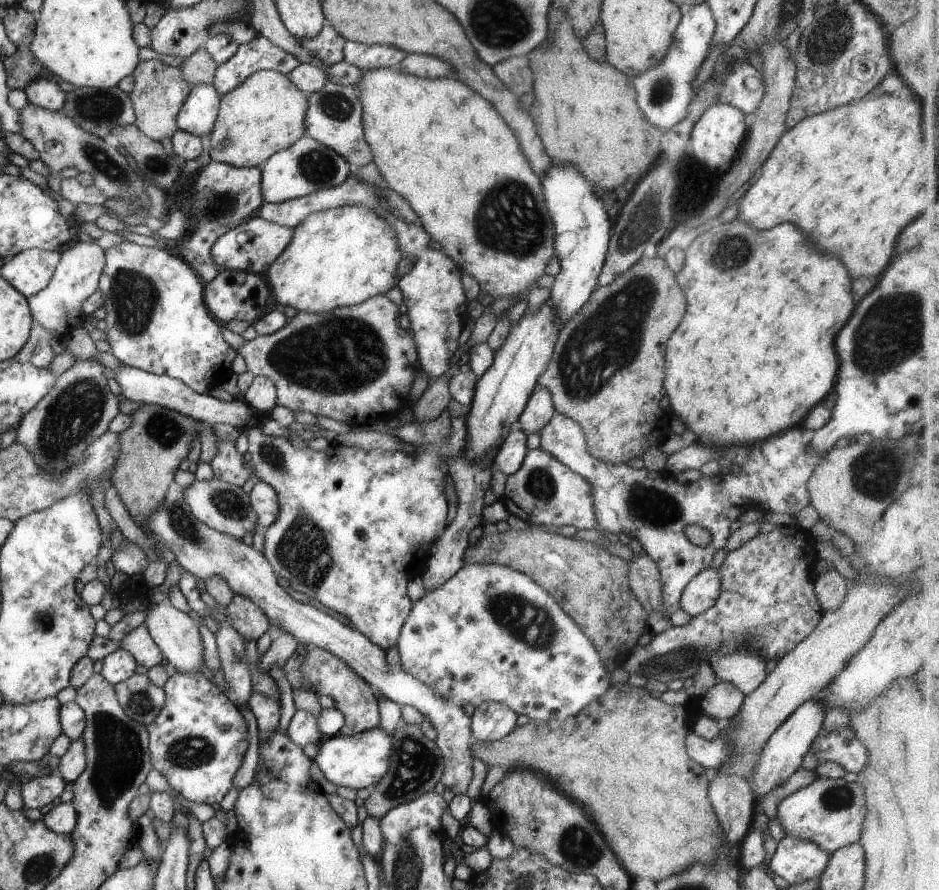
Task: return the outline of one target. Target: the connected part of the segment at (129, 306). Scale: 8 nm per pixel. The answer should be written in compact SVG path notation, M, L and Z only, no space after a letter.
M123 242L104 250L104 266L98 279L97 289L103 296L103 309L105 310L105 341L109 345L109 353L121 364L133 369L138 369L153 375L166 375L167 377L178 379L182 384L191 388L192 392L201 395L208 395L210 390L215 386L221 386L222 383L229 379L232 374L231 362L236 355L236 350L223 341L219 325L205 307L203 296L204 286L200 279L194 274L194 271L176 254L167 247L143 247L137 244Z

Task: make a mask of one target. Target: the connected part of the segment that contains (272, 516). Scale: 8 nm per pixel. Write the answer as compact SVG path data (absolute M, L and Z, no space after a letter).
M262 481L257 482L248 494L250 506L256 515L257 530L261 533L275 523L279 513L279 504L276 493L271 486Z

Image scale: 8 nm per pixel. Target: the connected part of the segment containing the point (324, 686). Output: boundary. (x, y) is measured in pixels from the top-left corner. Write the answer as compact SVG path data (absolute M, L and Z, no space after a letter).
M307 644L299 670L301 676L311 684L316 698L321 695L329 696L333 700L333 706L343 715L343 726L338 732L339 735L353 736L378 726L380 718L374 689L347 667L343 660L339 660L323 648Z

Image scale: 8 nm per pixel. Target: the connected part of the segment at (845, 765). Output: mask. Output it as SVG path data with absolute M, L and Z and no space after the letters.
M849 726L827 732L827 734L819 730L811 742L810 749L815 752L818 763L835 762L847 772L858 774L867 764L867 750L855 738Z

